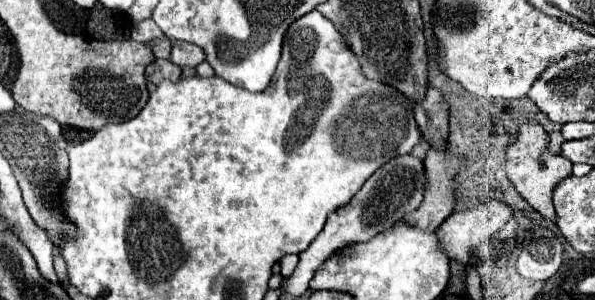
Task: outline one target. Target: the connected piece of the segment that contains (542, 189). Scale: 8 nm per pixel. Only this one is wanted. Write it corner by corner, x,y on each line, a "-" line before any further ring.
525,123
519,127
517,139
515,143
511,143
507,147
507,163
505,163
505,171
509,181
515,185
515,189
521,193
521,197
535,209
539,211
545,219
549,221
557,221
555,209
553,209
553,189
571,175
571,167
573,163
567,161
561,155
553,155
547,149
547,133
541,129
541,125
537,123

